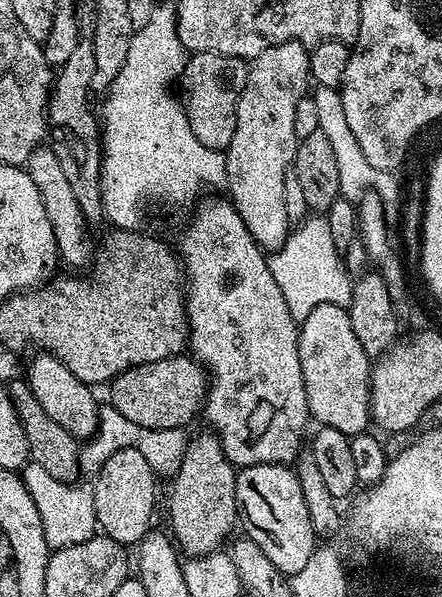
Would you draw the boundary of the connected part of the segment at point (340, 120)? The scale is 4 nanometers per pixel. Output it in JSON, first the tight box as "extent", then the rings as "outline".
{"extent":[311,87,402,206],"outline":[[[317,87],[315,91],[311,93],[311,97],[314,107],[318,110],[318,129],[326,134],[331,148],[334,149],[335,161],[338,165],[340,196],[345,200],[356,202],[365,193],[376,192],[386,206],[399,205],[402,200],[402,184],[395,180],[392,172],[383,172],[370,166],[366,154],[362,154],[362,146],[358,146],[358,138],[354,138],[354,133],[350,131],[350,126],[346,122],[346,110],[342,110],[339,91],[335,88],[321,87]]]}

